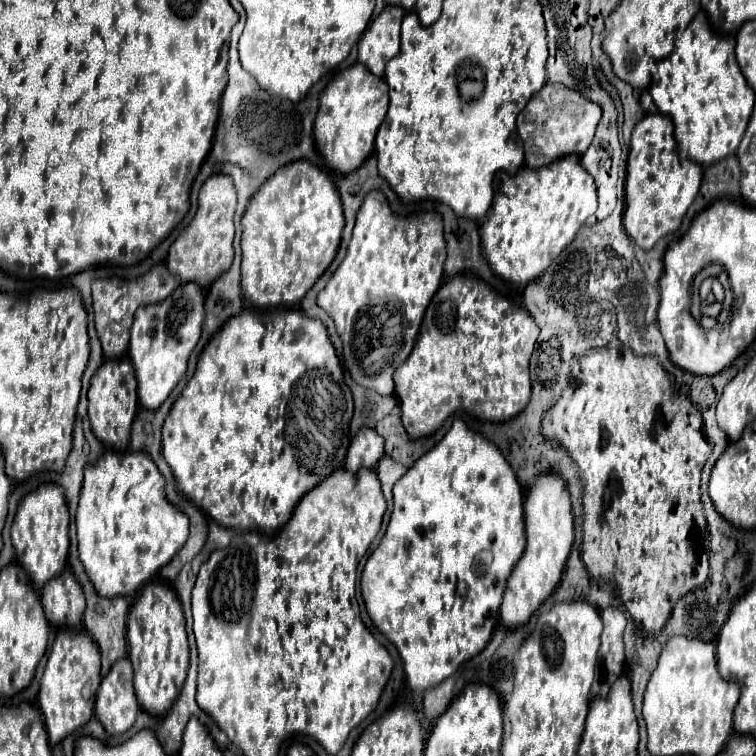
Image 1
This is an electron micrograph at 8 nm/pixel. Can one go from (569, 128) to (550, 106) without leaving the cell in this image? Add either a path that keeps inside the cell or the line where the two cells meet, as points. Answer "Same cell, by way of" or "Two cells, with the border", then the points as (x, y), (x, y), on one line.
Same cell, by way of (562, 116)

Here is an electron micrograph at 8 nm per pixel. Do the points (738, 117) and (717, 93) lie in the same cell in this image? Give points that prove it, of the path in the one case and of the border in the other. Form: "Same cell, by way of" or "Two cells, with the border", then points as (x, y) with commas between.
Same cell, by way of (731, 104)

